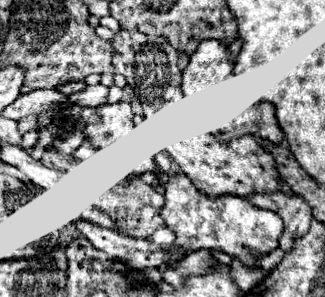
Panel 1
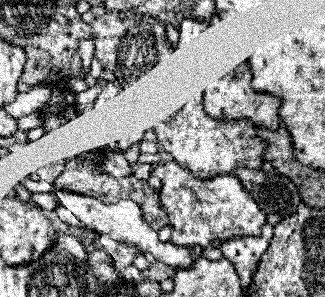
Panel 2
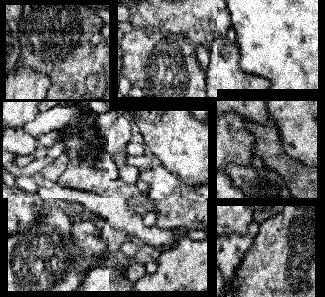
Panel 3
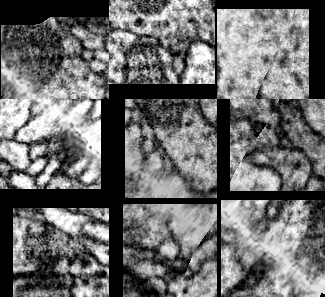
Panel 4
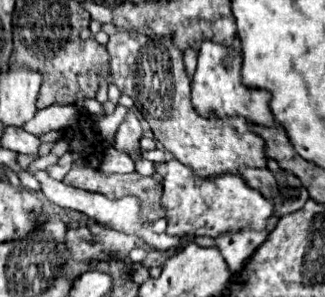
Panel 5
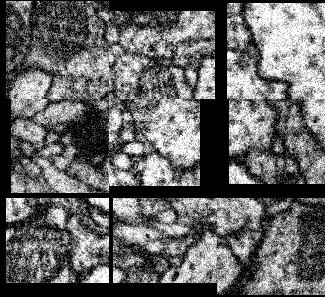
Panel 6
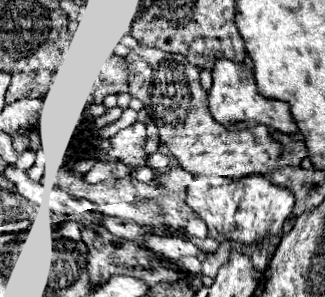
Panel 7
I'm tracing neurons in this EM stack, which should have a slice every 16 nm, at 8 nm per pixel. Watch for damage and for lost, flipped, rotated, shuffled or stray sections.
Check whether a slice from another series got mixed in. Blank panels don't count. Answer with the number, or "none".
none

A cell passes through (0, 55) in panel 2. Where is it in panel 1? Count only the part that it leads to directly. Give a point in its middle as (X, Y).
(1, 91)

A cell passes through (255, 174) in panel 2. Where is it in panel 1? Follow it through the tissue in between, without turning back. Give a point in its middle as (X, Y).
(296, 213)

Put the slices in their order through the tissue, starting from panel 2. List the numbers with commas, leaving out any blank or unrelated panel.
2, 3, 5, 6, 7, 4, 1

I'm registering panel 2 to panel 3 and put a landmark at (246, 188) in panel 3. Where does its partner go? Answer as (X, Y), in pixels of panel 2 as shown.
(257, 194)

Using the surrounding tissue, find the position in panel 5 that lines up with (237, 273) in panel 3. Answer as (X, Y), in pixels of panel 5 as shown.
(246, 266)

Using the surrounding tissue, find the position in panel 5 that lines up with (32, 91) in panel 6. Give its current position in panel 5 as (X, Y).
(22, 94)

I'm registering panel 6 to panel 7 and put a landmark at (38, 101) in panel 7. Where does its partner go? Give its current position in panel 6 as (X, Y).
(81, 105)

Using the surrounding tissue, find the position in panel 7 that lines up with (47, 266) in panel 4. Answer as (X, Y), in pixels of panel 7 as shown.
(56, 232)

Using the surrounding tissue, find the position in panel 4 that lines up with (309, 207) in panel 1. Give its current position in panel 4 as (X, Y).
(308, 163)

